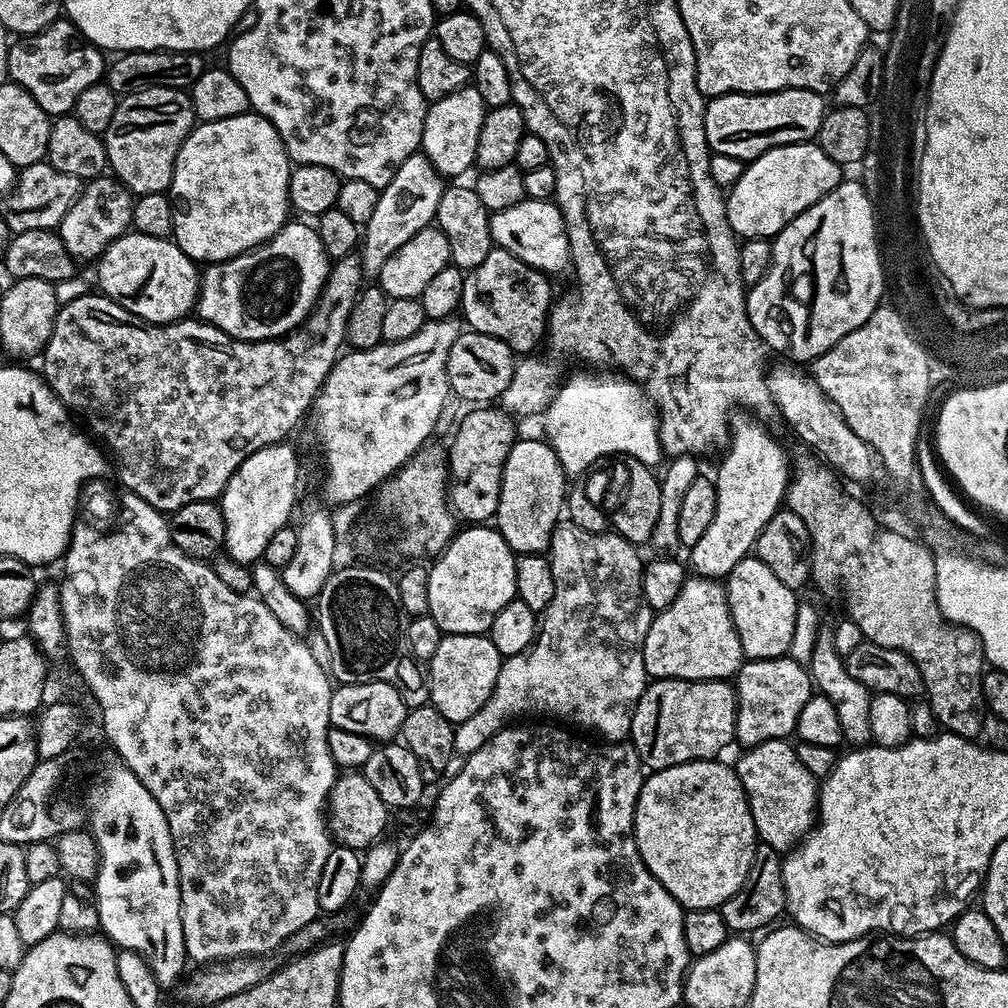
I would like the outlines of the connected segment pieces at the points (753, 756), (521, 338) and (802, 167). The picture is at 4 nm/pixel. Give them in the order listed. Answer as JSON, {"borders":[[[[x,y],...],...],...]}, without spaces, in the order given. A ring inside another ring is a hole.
{"borders":[[[[787,739],[782,740],[771,740],[770,742],[762,742],[761,744],[755,744],[753,748],[747,749],[743,754],[744,757],[740,761],[734,764],[736,770],[736,777],[742,782],[744,787],[744,793],[748,796],[748,805],[750,806],[750,814],[754,818],[754,826],[756,827],[757,837],[763,843],[768,844],[771,848],[775,848],[777,852],[784,854],[789,850],[796,847],[801,840],[807,836],[808,831],[812,828],[816,822],[816,813],[818,811],[818,780],[817,777],[810,774],[810,770],[806,770],[806,766],[802,766],[802,762],[798,762],[798,754],[796,753],[795,747]]],[[[493,247],[492,252],[486,254],[485,260],[482,261],[482,266],[467,269],[459,306],[463,323],[471,331],[490,334],[494,338],[506,342],[506,346],[510,346],[513,353],[535,353],[532,351],[535,350],[536,343],[542,340],[545,335],[548,314],[554,303],[554,295],[552,296],[552,288],[548,285],[548,280],[549,277],[545,273],[539,272],[537,268],[532,268],[518,258],[514,258],[514,254],[510,254],[501,248]]],[[[819,143],[787,144],[766,150],[745,167],[742,178],[727,189],[724,209],[740,238],[775,238],[798,214],[839,186],[841,165],[820,149]]]]}

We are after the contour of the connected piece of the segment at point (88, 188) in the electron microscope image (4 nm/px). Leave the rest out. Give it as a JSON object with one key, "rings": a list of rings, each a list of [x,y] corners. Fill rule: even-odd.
{"rings":[[[111,175],[97,176],[81,187],[80,197],[66,210],[66,218],[62,218],[58,235],[66,246],[66,250],[77,261],[95,261],[118,237],[132,228],[132,201],[134,197],[119,180]]]}

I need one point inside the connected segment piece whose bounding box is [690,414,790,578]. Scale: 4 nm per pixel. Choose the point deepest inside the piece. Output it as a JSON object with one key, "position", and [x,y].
{"position":[752,483]}

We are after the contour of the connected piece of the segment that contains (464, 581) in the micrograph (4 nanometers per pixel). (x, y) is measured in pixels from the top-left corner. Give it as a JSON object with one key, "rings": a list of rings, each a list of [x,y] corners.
{"rings":[[[468,526],[463,530],[457,531],[453,535],[452,541],[444,547],[443,552],[435,557],[436,560],[430,564],[428,568],[428,577],[430,578],[430,606],[428,607],[428,615],[434,618],[434,622],[438,622],[441,633],[444,634],[474,634],[475,636],[487,633],[491,629],[494,618],[498,614],[498,610],[502,610],[502,606],[506,606],[512,600],[516,599],[516,558],[517,553],[512,551],[510,545],[504,541],[502,534],[496,531],[492,526]]]}

